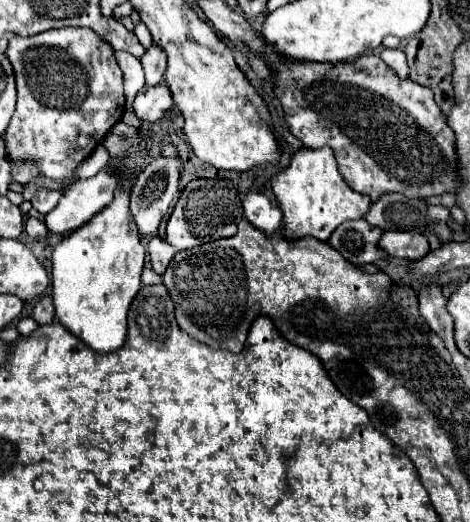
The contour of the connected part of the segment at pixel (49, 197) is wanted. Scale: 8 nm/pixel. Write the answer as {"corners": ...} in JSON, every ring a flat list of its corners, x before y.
{"corners":[[39,187,39,191,33,195,31,199,31,205,35,211,39,211,41,215,47,215,51,209,57,207,61,199,61,191,51,191,51,189,45,189,45,187]]}

